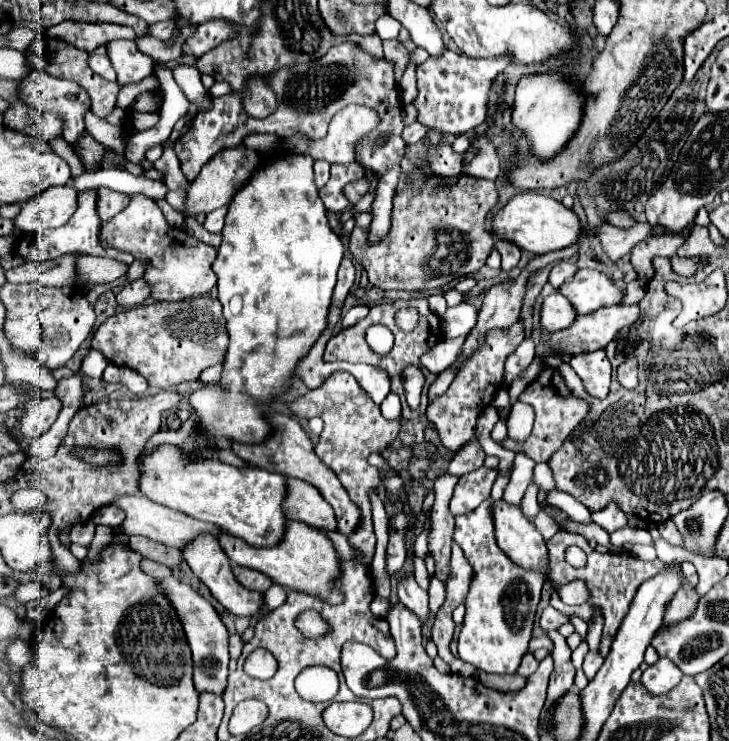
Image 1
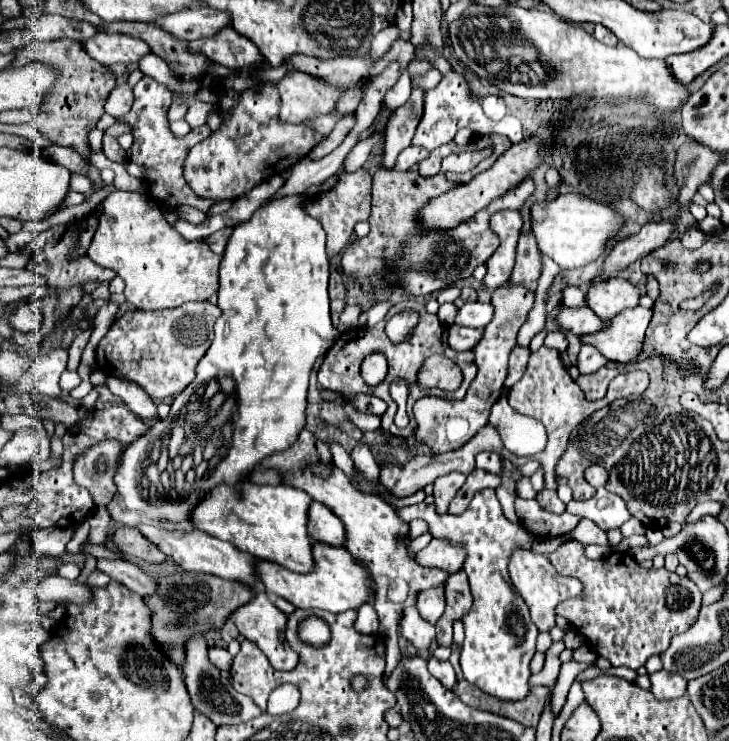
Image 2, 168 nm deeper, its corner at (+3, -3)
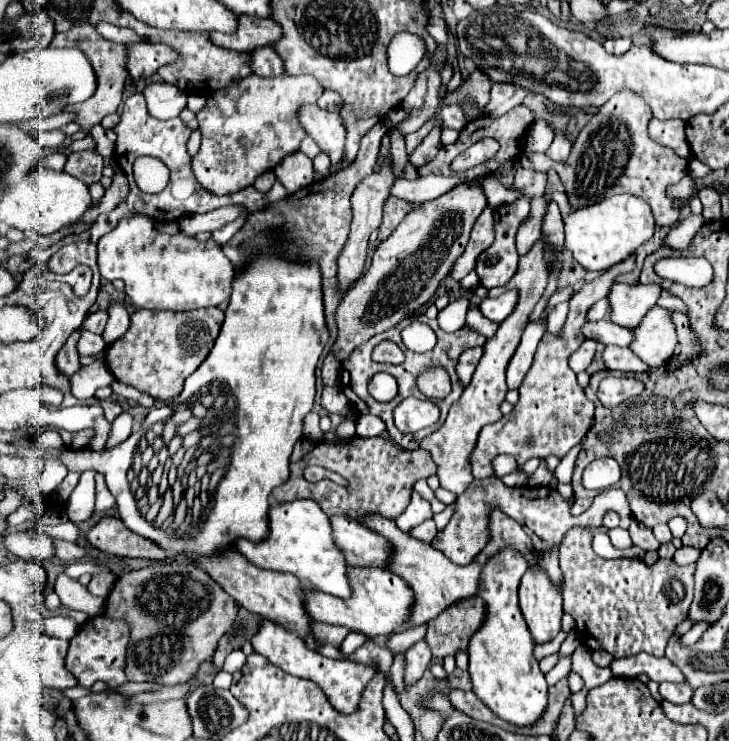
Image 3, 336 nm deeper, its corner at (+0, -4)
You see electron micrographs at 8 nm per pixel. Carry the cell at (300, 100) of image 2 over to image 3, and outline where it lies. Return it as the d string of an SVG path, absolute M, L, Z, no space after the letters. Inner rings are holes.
M303 105L299 121L321 151L329 155L333 165L341 165L345 161L345 125L339 113L323 111L317 105Z

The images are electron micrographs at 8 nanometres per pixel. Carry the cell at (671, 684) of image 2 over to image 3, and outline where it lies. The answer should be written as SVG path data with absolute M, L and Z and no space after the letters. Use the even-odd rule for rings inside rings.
M661 683L659 693L665 701L671 703L689 703L693 697L693 689L687 683Z

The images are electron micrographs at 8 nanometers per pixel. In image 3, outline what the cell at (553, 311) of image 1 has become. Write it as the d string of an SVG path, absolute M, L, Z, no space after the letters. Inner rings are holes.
M601 319L597 323L587 321L583 327L583 335L587 339L595 339L603 345L617 345L617 347L629 347L633 341L633 331L631 329L623 329L607 319Z

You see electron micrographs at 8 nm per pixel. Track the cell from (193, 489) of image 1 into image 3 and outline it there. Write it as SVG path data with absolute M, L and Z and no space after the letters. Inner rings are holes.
M297 499L291 503L273 503L269 509L269 539L261 543L251 543L239 539L235 549L245 555L257 567L279 573L293 573L299 579L305 579L313 589L347 599L351 597L351 583L347 577L349 563L343 557L341 549L335 545L331 533L331 517L319 507L317 501Z

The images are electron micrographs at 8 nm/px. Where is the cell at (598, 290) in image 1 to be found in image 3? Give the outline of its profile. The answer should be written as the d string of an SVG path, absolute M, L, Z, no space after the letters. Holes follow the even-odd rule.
M615 283L609 293L609 317L613 323L635 329L639 321L645 317L649 309L655 307L657 299L661 297L661 285L627 285Z

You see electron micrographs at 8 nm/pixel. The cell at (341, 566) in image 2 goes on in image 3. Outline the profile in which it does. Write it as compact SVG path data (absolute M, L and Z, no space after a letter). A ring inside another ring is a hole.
M351 567L349 579L351 579L351 589L353 589L351 599L331 597L321 591L313 591L313 593L307 591L307 597L305 597L307 611L315 621L347 627L349 631L363 633L369 639L375 639L379 635L389 637L395 631L399 631L401 627L405 627L411 607L415 603L415 595L413 595L411 587L407 587L407 583L401 577L397 577L395 573L385 571L385 569Z

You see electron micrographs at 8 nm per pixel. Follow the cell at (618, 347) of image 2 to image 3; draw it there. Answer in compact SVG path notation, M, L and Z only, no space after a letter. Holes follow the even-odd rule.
M655 307L647 313L643 323L633 329L635 341L631 343L631 349L651 367L663 367L677 355L679 341L671 315L673 313L663 307Z

